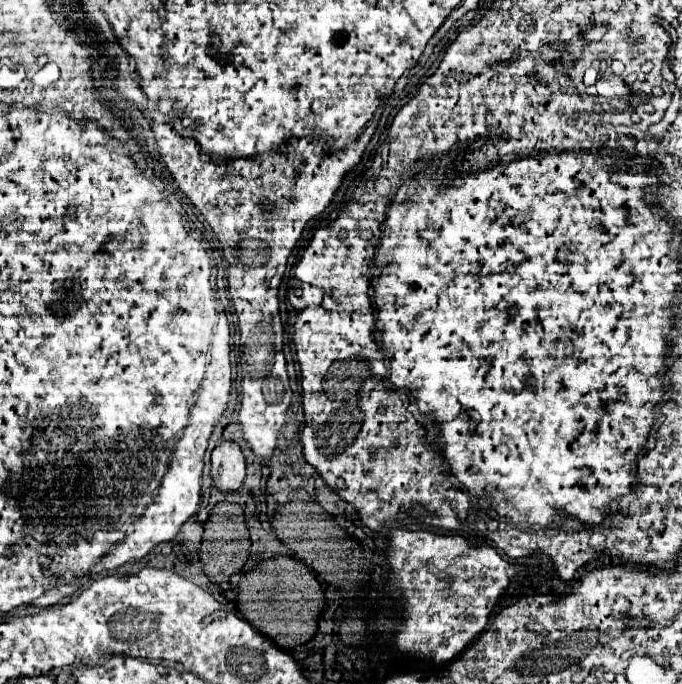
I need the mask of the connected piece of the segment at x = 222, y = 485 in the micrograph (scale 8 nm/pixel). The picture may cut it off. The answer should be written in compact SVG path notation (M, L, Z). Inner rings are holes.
M222 439L212 451L212 479L222 491L238 491L246 477L242 449L236 441Z

